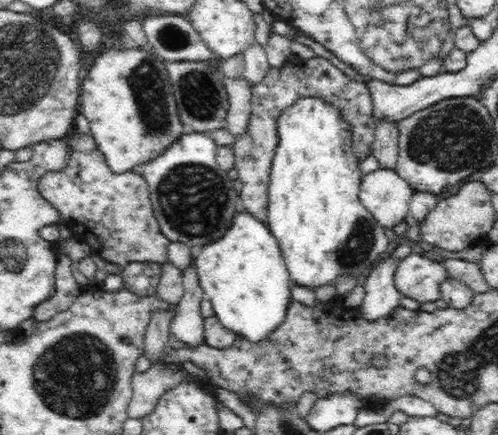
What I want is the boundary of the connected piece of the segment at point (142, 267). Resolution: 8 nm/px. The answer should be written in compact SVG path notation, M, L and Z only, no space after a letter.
M153 262L133 263L125 267L120 275L123 279L123 290L137 296L150 297L157 294L163 267Z

